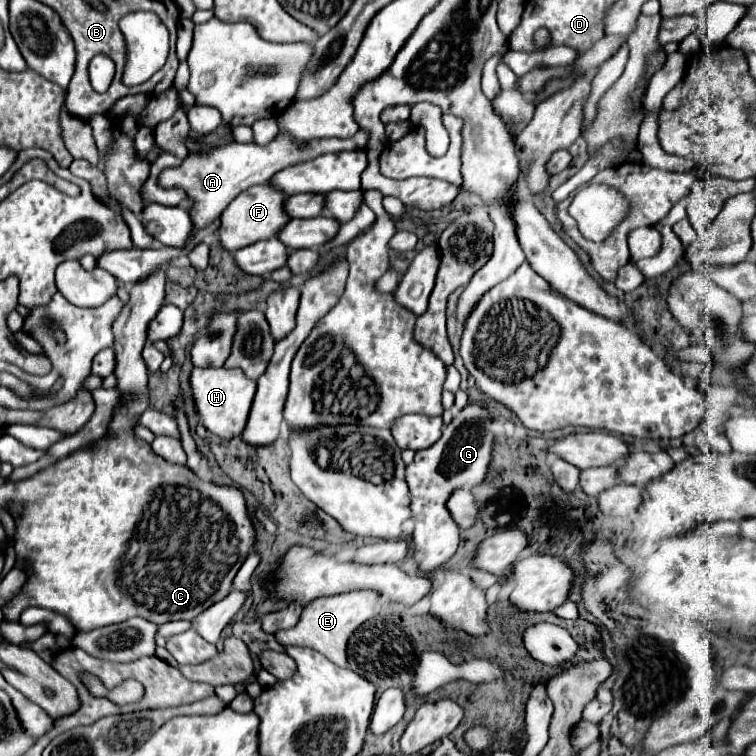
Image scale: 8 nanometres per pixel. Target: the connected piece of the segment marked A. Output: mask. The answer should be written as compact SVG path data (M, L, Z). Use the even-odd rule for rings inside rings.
M359 131L355 137L351 139L319 139L311 145L295 145L295 141L289 135L279 133L275 137L275 141L271 141L269 145L257 145L257 143L231 143L225 147L215 147L209 151L197 151L187 155L187 159L183 161L181 167L175 169L165 169L159 175L159 185L162 187L183 187L187 197L193 201L193 207L189 209L193 225L195 227L205 227L209 225L217 215L221 215L221 211L245 189L265 183L269 181L277 171L307 161L307 159L315 159L319 155L325 153L337 153L337 151L353 151L353 149L365 149L367 145L367 131Z

